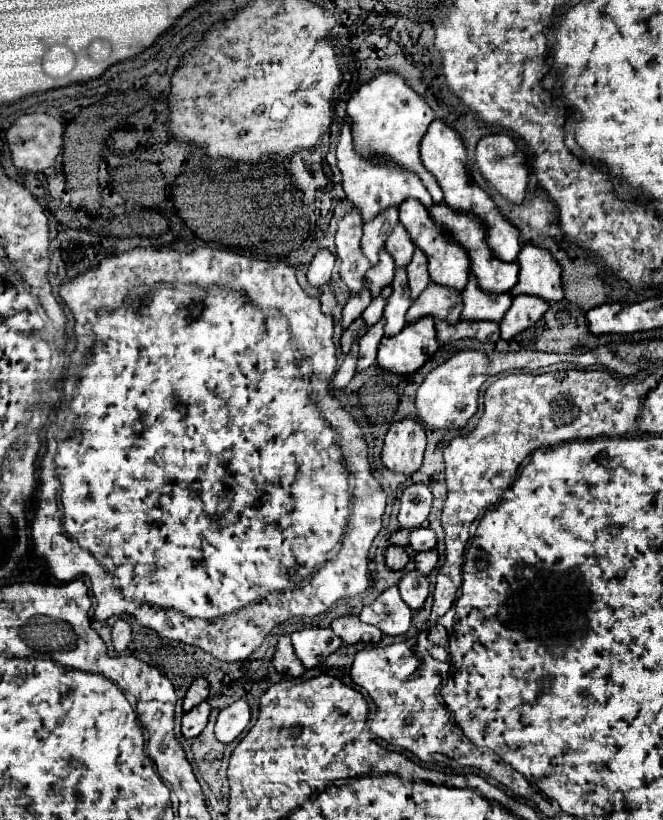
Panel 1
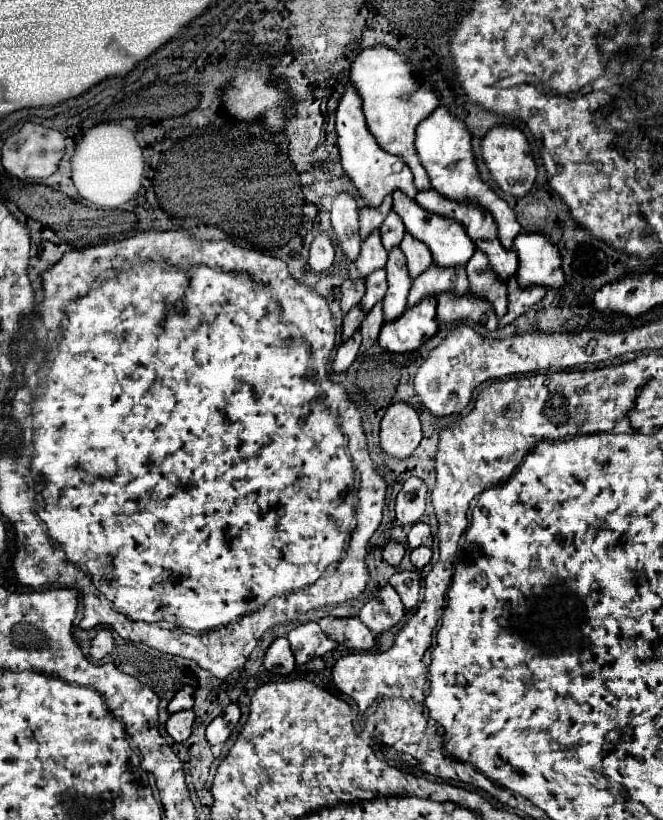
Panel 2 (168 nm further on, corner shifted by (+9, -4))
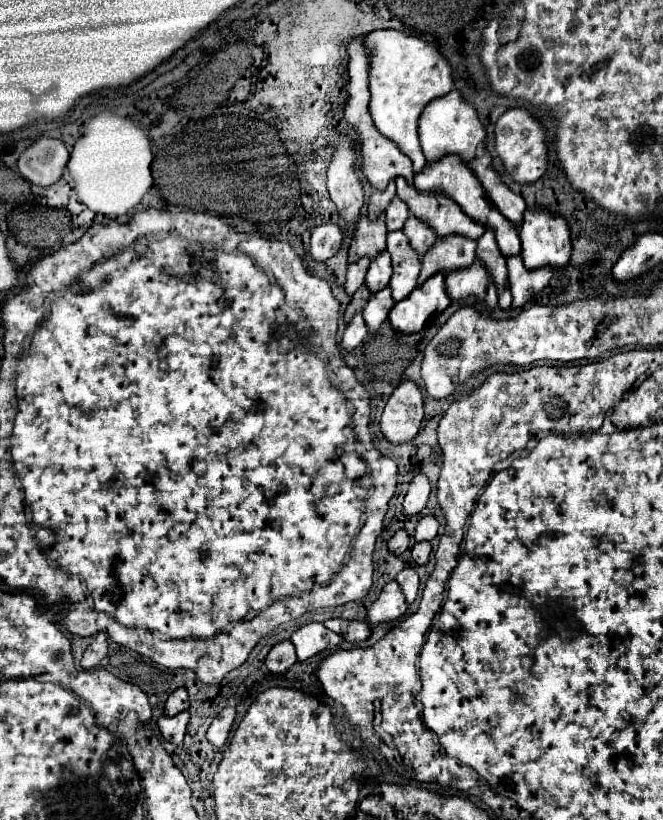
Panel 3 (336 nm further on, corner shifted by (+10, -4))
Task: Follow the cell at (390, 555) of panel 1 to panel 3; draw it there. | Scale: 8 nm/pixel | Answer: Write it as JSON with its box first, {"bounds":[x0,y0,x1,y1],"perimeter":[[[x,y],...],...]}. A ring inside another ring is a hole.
{"bounds":[387,531,409,555],"perimeter":[[[397,531],[397,533],[389,539],[387,547],[389,547],[389,551],[391,551],[393,555],[401,555],[401,553],[409,547],[409,535],[407,535],[405,531]]]}

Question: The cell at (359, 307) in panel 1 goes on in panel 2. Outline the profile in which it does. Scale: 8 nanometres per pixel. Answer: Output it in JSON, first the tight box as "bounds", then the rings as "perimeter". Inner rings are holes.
{"bounds":[342,279,364,313],"perimeter":[[[346,279],[342,283],[342,311],[348,313],[364,297],[364,279]]]}

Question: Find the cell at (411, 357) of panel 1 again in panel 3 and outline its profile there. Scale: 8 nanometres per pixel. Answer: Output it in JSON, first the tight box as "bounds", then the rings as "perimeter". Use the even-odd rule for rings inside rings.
{"bounds":[389,273,451,335],"perimeter":[[[439,273],[419,285],[407,299],[395,303],[389,313],[389,323],[395,331],[405,335],[421,333],[425,325],[431,325],[431,321],[447,309],[449,303],[451,301],[445,293],[445,275]]]}

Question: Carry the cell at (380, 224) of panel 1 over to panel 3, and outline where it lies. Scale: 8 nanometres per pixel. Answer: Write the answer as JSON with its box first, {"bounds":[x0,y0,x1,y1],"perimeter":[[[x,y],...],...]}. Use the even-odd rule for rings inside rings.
{"bounds":[367,181,395,221],"perimeter":[[[391,181],[385,191],[373,191],[373,195],[369,197],[369,213],[367,213],[367,217],[375,221],[381,213],[385,213],[385,209],[389,207],[393,197],[395,197],[395,181]]]}

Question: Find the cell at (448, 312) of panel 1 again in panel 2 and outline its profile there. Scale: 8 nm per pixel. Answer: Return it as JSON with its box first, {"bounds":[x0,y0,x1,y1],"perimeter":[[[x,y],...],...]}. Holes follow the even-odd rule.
{"bounds":[408,265,468,307],"perimeter":[[[430,265],[422,275],[412,281],[412,289],[408,295],[408,307],[414,307],[424,297],[438,297],[442,291],[456,291],[462,295],[468,291],[468,275],[466,267],[436,267]]]}

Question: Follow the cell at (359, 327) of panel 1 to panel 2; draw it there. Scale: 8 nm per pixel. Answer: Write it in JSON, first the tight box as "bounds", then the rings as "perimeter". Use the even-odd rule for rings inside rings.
{"bounds":[342,305,366,339],"perimeter":[[[356,305],[356,307],[352,307],[352,309],[346,313],[344,323],[342,323],[342,339],[352,337],[352,333],[360,329],[360,323],[362,323],[364,315],[366,315],[366,313],[364,313],[362,305]]]}

